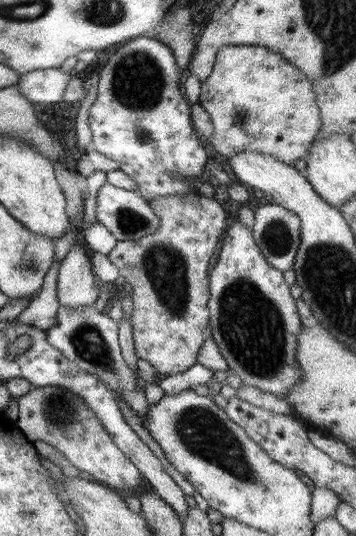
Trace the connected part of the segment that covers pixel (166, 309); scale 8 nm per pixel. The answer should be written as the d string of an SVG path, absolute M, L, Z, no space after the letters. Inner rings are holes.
M195 193L155 197L146 200L146 203L158 218L159 228L139 240L117 241L111 252L107 254L107 258L118 270L119 283L127 283L131 286L130 325L135 356L147 361L157 373L168 376L181 373L196 362L195 357L209 330L206 306L209 299L209 259L217 253L217 243L222 241L222 236L228 227L227 215L213 198Z

